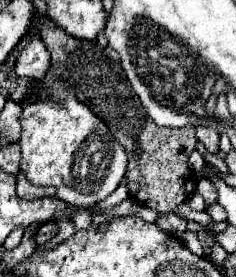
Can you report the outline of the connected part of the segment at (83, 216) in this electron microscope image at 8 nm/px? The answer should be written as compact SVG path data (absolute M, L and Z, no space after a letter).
M69 204L69 206L76 209L76 220L73 220L73 222L77 231L93 227L92 213L89 210L75 205Z

